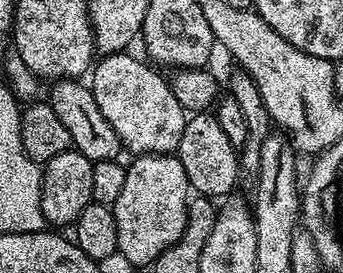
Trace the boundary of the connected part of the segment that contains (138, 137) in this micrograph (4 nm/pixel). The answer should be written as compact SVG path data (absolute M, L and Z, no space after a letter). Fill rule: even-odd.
M127 51L105 55L104 60L91 69L90 87L102 118L110 122L121 145L132 154L172 154L180 145L186 113L178 106L178 98L170 90L167 79L155 72L151 63L143 64Z

